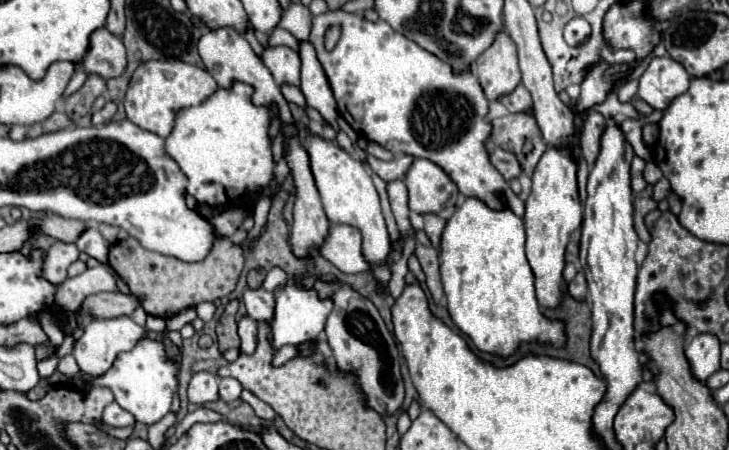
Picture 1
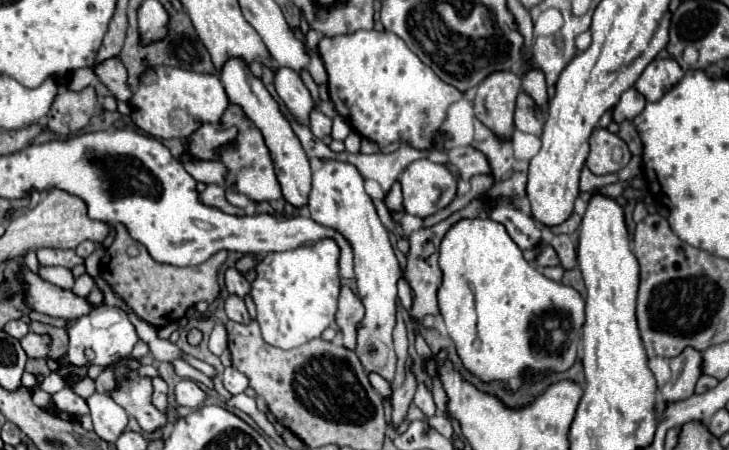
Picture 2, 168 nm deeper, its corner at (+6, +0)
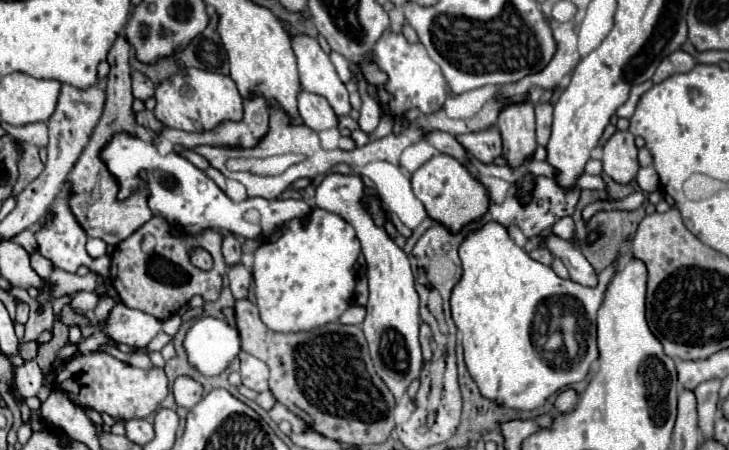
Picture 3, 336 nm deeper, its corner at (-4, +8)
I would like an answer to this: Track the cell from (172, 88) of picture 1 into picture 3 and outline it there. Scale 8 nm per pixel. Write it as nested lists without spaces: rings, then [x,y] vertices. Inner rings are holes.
[[[186,68],[184,72],[176,72],[168,80],[162,80],[156,86],[156,108],[154,116],[168,128],[178,128],[186,132],[204,132],[212,130],[226,120],[240,120],[242,118],[242,96],[232,82],[230,76]]]

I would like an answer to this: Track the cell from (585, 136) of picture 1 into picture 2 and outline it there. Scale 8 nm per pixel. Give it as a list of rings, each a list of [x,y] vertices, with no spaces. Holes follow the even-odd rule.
[[[598,128],[590,138],[590,156],[586,166],[594,174],[612,174],[622,170],[630,162],[630,156],[632,154],[624,140],[604,128]],[[616,146],[622,146],[622,150],[614,150]]]

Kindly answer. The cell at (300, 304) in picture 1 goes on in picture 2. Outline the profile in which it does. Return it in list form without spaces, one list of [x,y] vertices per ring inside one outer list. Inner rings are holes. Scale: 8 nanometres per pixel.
[[[322,238],[312,246],[294,248],[288,252],[270,252],[256,266],[256,280],[250,284],[252,300],[256,304],[256,322],[270,346],[290,350],[318,338],[334,324],[340,272],[340,248],[336,240]]]

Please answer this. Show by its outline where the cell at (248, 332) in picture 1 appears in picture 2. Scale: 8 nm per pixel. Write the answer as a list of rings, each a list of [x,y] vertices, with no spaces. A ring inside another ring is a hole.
[[[230,294],[226,300],[224,300],[224,310],[228,314],[230,320],[236,320],[236,322],[250,322],[250,316],[248,316],[248,310],[244,306],[244,300],[236,294]]]

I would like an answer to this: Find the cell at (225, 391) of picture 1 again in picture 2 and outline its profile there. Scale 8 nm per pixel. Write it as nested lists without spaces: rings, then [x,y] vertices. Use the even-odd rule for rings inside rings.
[[[230,366],[230,368],[226,368],[224,374],[222,374],[222,384],[224,384],[224,388],[226,388],[230,394],[240,394],[240,392],[246,392],[246,388],[248,388],[248,378],[246,378],[240,370],[236,370],[234,366]]]

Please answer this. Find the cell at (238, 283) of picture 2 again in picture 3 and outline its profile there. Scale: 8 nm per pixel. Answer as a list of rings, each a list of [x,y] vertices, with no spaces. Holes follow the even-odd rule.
[[[232,234],[224,236],[222,254],[224,254],[224,260],[228,266],[236,266],[242,262],[242,250],[240,250],[240,242],[236,240],[236,236],[232,236]]]

